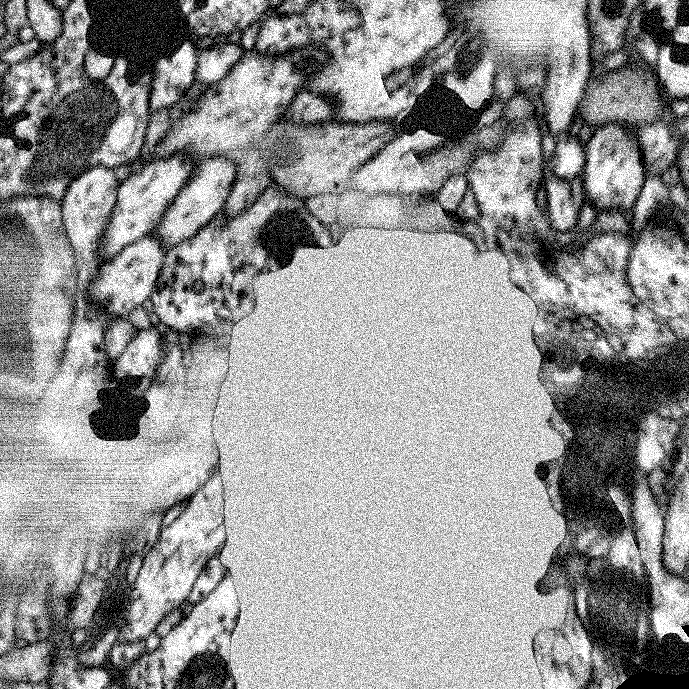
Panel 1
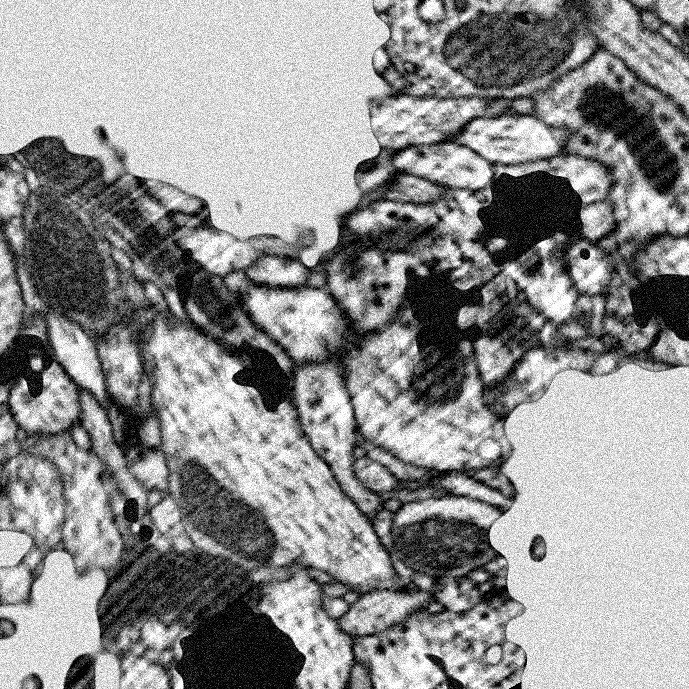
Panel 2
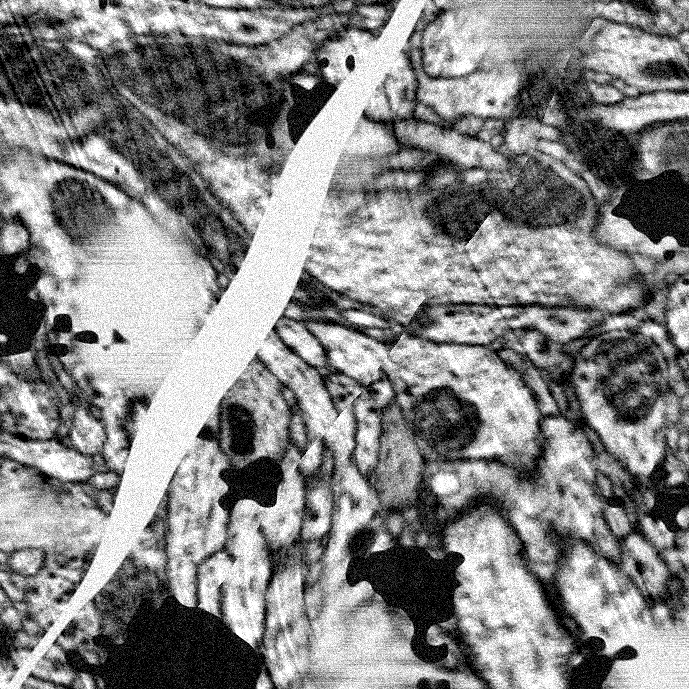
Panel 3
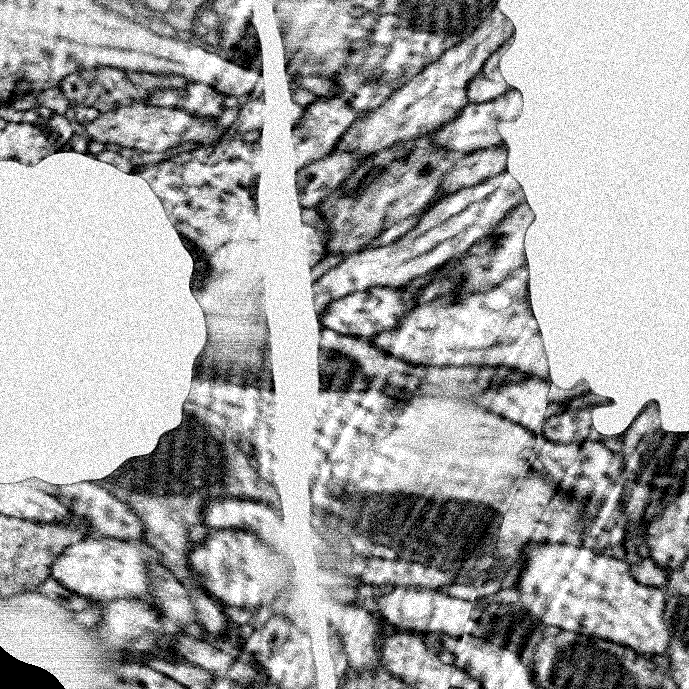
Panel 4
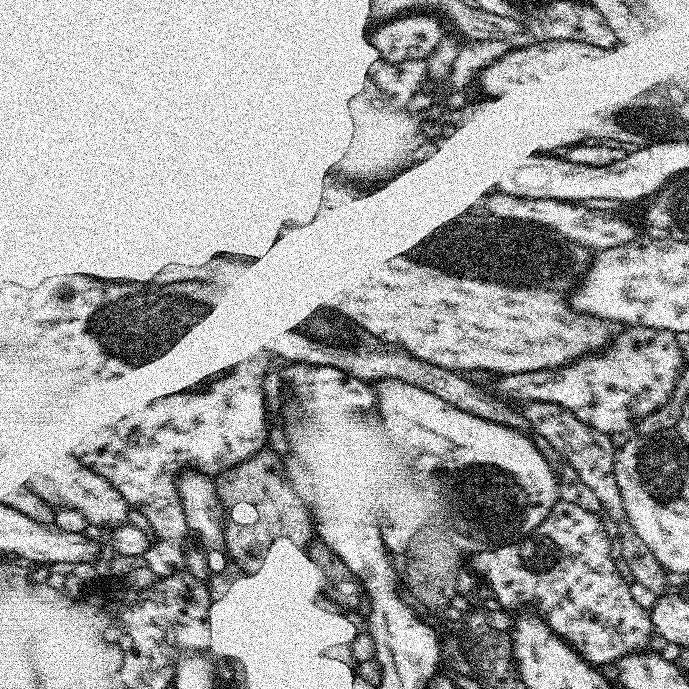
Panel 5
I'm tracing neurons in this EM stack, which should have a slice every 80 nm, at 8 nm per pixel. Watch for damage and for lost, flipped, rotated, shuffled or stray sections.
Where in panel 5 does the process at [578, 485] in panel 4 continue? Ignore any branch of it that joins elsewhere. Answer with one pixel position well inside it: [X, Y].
[644, 367]

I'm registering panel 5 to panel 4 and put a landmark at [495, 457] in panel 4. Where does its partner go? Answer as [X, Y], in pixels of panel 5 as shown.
[514, 334]

